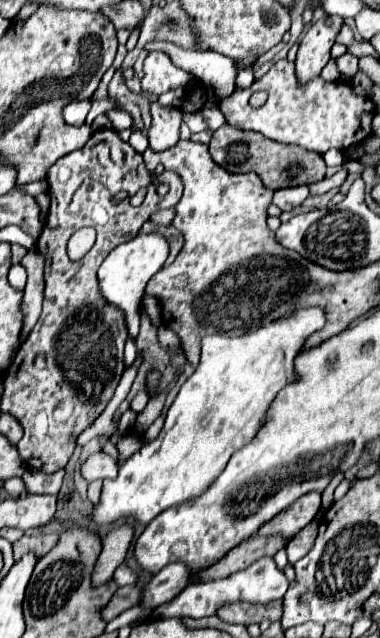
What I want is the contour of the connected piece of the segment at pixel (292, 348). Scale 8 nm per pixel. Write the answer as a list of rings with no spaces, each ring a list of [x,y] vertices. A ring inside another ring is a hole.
[[[302,308],[288,318],[274,320],[256,332],[236,338],[204,336],[200,364],[180,388],[160,436],[132,454],[120,466],[118,478],[104,482],[94,522],[110,524],[132,518],[148,524],[160,512],[202,494],[224,470],[228,458],[252,442],[266,424],[266,414],[276,394],[298,378],[294,370],[296,354],[324,324],[322,308]]]

